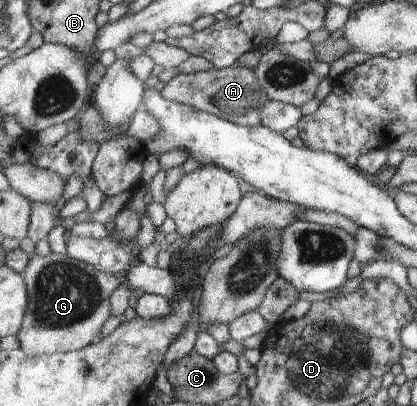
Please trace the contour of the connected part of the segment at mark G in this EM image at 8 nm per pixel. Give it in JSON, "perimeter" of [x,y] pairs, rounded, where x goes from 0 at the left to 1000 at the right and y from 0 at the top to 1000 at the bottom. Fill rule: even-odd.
{"perimeter":[[[79,626],[55,672],[72,744],[58,798],[43,818],[46,857],[72,877],[177,867],[240,840],[249,803],[269,778],[269,724],[293,700],[285,677],[254,675],[158,626]]]}

